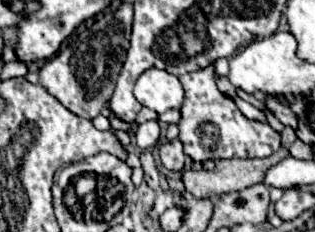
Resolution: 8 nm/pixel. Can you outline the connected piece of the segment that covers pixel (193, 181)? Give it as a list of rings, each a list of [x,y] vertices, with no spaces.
[[[285,128],[281,132],[281,150],[277,150],[275,154],[271,154],[269,158],[247,158],[247,160],[219,160],[215,170],[207,172],[207,170],[189,170],[189,172],[183,172],[183,184],[187,188],[187,192],[191,192],[193,196],[201,196],[201,198],[211,198],[211,196],[223,196],[223,194],[229,194],[229,192],[237,192],[237,190],[243,190],[247,186],[253,186],[253,184],[261,184],[263,178],[265,178],[265,170],[269,170],[269,166],[275,166],[277,162],[281,162],[283,156],[283,150],[289,148],[291,144],[295,142],[295,132],[291,128]]]

